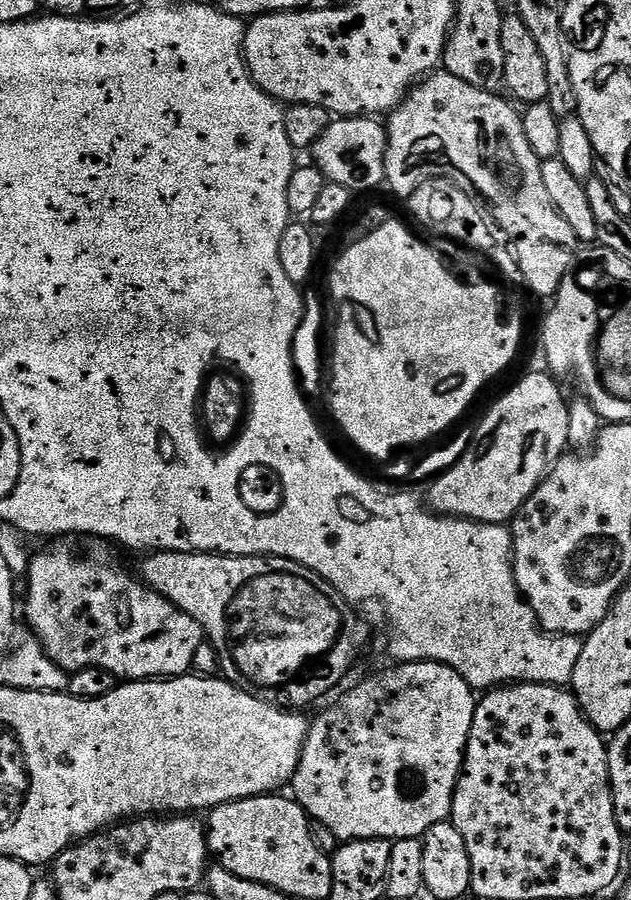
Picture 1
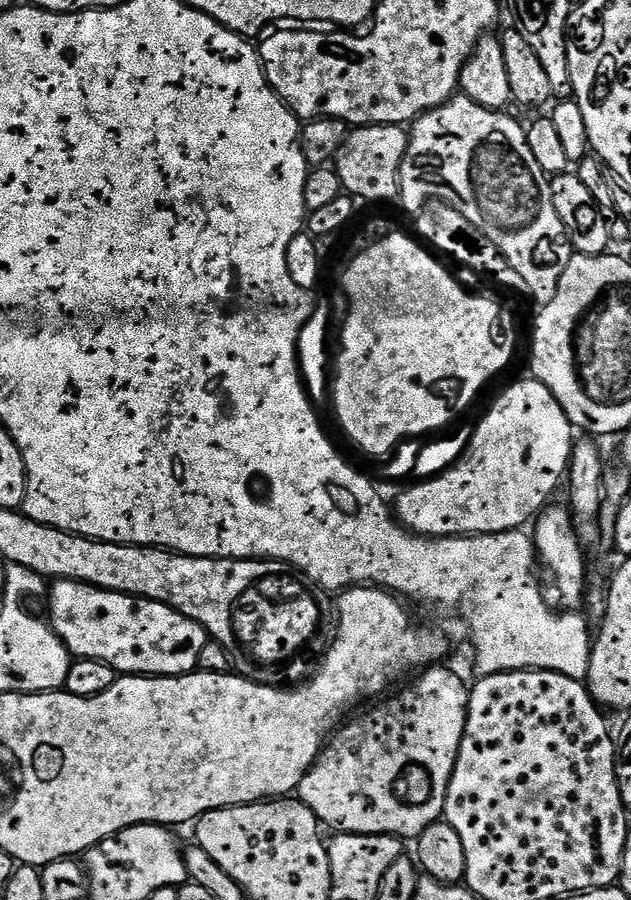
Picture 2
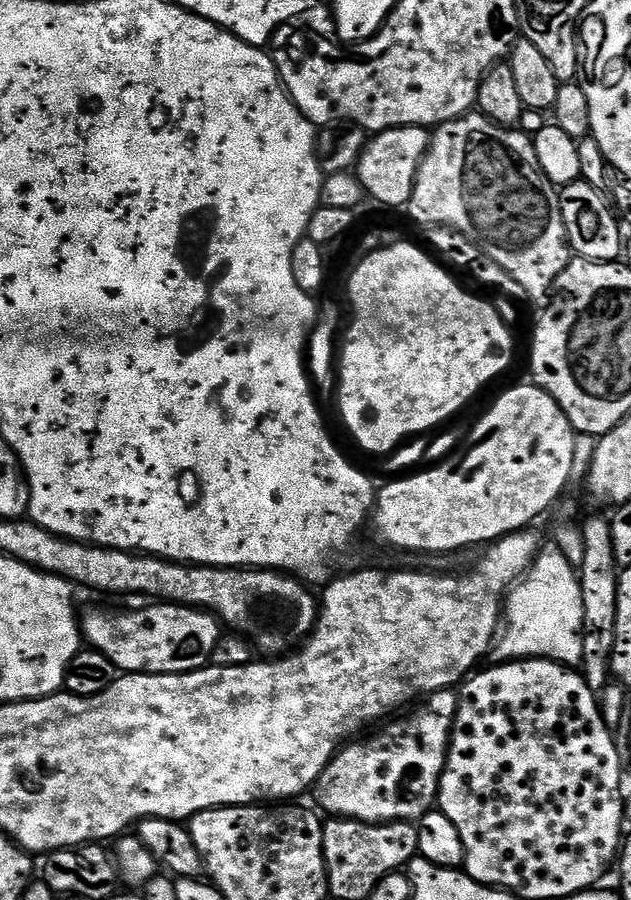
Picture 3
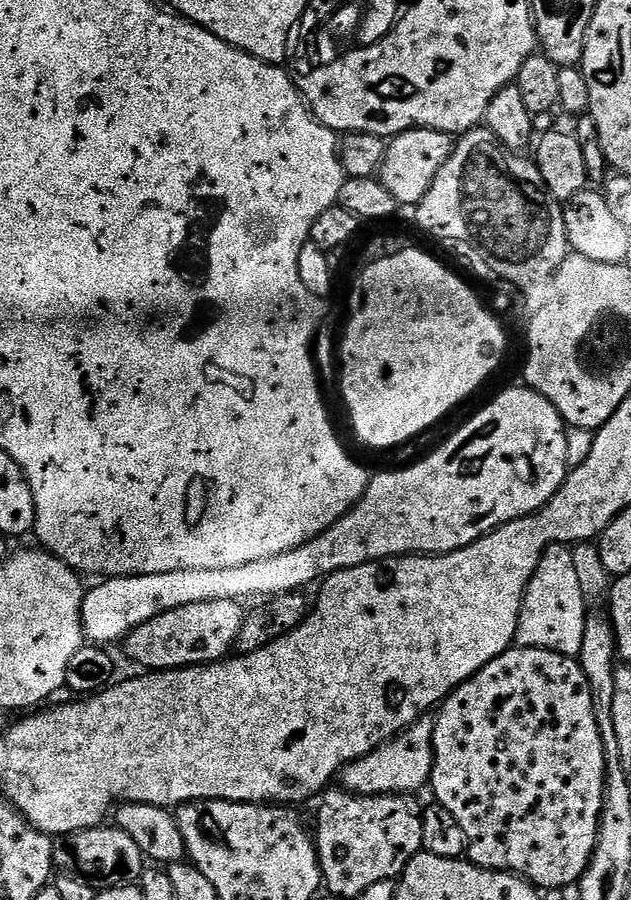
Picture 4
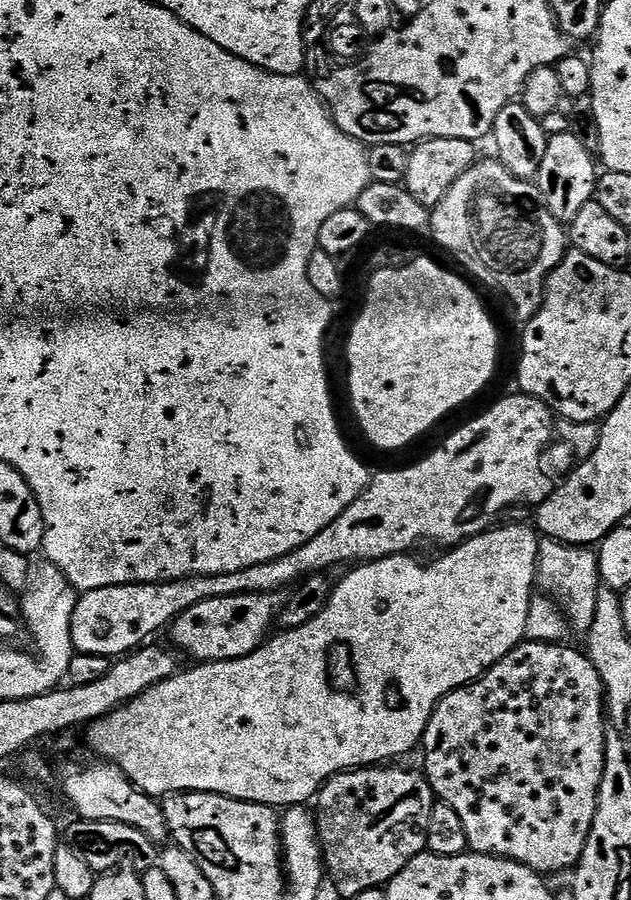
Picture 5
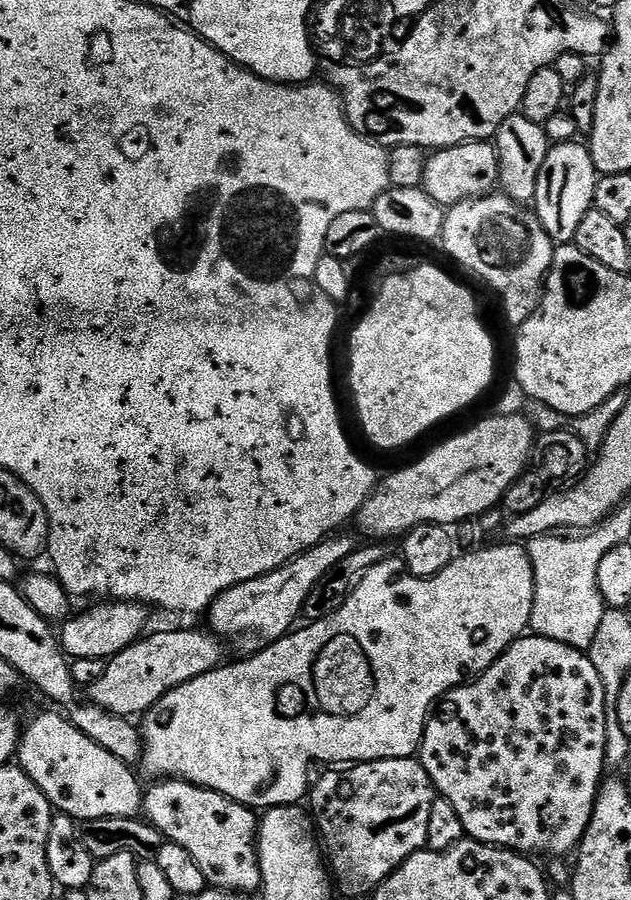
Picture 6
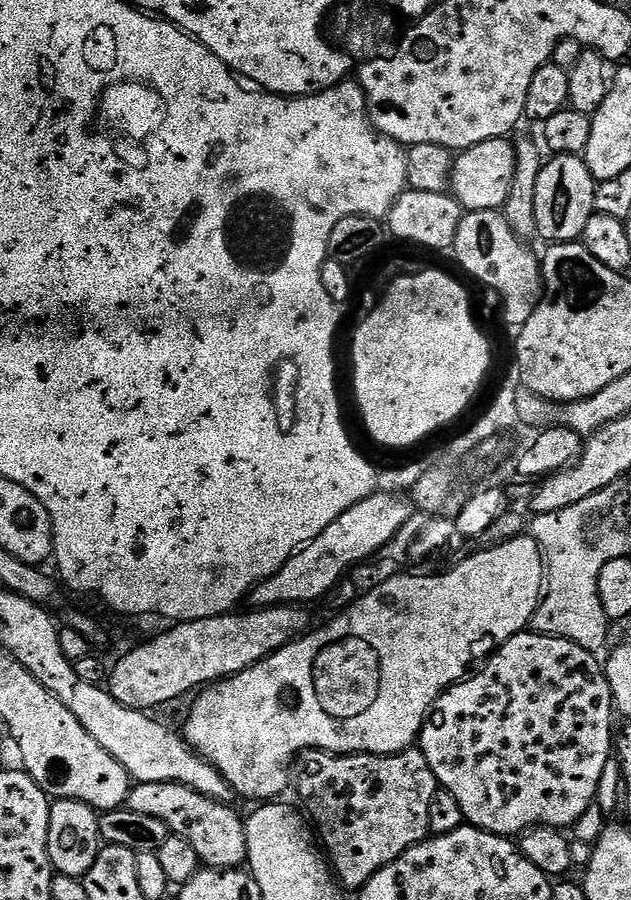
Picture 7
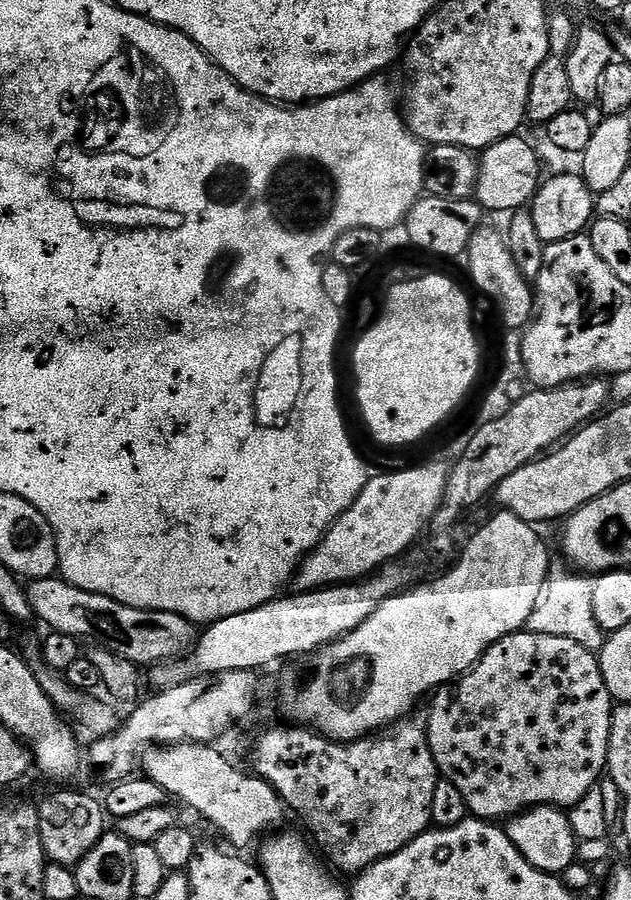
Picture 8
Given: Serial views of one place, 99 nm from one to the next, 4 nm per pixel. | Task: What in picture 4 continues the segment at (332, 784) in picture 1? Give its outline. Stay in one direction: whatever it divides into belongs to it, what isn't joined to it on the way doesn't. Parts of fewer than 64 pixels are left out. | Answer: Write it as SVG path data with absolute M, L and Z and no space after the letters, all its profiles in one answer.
M425 714L416 723L411 724L406 731L378 746L370 754L360 760L353 760L339 773L338 780L344 791L356 796L406 796L419 793L419 788L427 789L432 779L432 763L434 762L434 726L435 719Z

